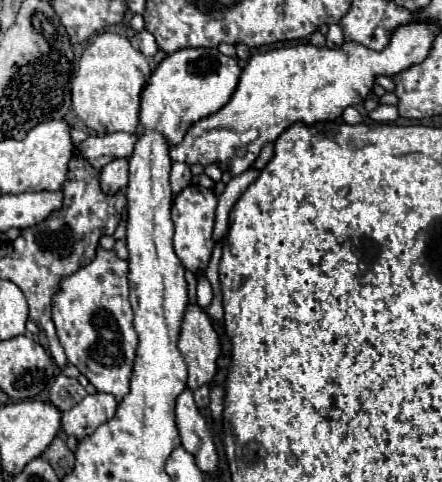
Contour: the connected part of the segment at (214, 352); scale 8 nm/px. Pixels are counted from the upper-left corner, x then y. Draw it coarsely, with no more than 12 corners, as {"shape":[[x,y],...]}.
{"shape":[[198,304],[186,306],[178,350],[188,388],[216,376],[220,338]]}

